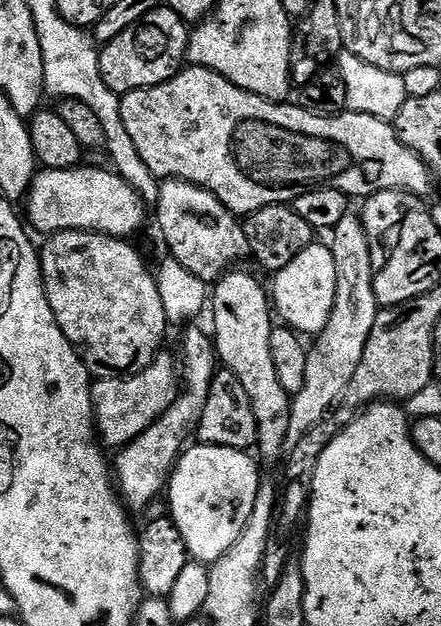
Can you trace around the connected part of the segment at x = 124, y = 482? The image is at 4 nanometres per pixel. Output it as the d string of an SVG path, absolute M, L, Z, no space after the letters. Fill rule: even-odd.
M187 328L182 331L183 347L177 353L177 366L181 371L181 389L178 398L175 399L164 414L156 420L150 428L141 436L137 436L130 444L122 447L118 451L119 454L113 458L113 478L117 483L117 493L124 506L128 511L143 510L159 493L164 493L165 487L168 485L171 472L175 468L175 463L179 461L184 449L183 441L187 438L187 433L194 431L199 425L199 417L201 412L205 412L205 400L209 400L209 388L211 382L215 379L217 373L217 355L215 353L215 344L210 333L207 334L203 330L191 330L195 328Z

